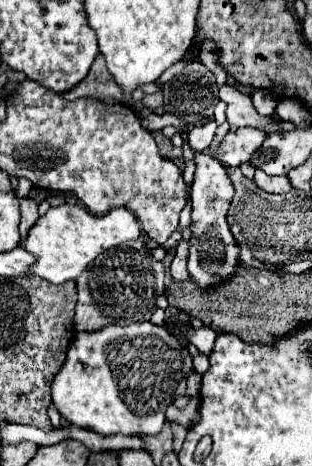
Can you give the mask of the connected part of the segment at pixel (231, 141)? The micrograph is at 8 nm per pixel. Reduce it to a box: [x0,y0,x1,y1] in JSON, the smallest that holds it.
[218,127,266,165]

